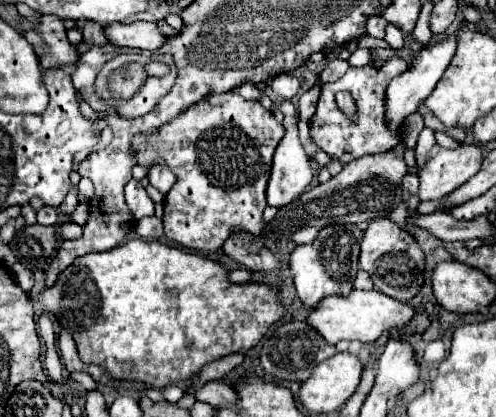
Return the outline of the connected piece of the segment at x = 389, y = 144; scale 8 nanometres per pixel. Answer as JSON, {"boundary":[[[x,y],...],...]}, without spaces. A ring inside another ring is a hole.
{"boundary":[[[391,58],[381,70],[375,70],[371,66],[363,66],[363,68],[349,68],[347,74],[333,82],[333,84],[323,84],[321,86],[321,96],[317,102],[317,112],[315,116],[309,120],[309,132],[311,138],[315,140],[315,144],[327,152],[333,160],[347,164],[359,156],[367,156],[367,154],[379,154],[385,150],[395,148],[401,142],[399,130],[393,132],[387,124],[387,116],[385,116],[385,90],[389,86],[389,82],[399,76],[401,72],[405,72],[409,66],[403,58]],[[339,90],[351,92],[355,104],[357,104],[357,114],[355,118],[347,118],[343,116],[343,112],[339,110],[339,106],[335,104],[335,94]]]}

